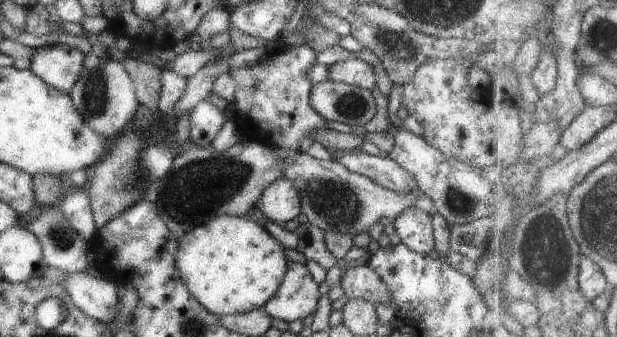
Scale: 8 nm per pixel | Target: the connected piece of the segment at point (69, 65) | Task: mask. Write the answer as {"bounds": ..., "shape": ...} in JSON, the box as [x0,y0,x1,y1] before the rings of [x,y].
{"bounds":[29,41,84,94],"shape":[[[67,41],[40,45],[35,50],[29,70],[50,87],[69,94],[82,73],[84,51]]]}

